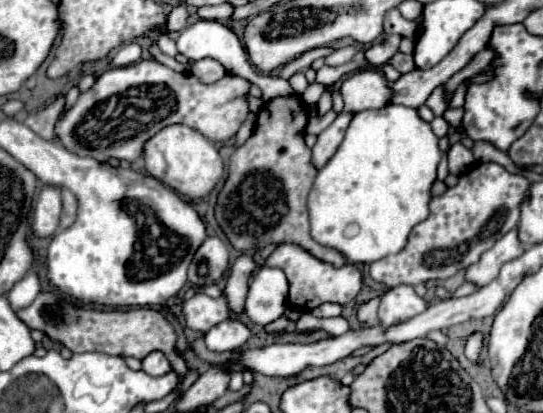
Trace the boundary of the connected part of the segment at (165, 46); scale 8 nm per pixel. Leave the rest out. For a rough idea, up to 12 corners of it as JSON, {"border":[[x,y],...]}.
{"border":[[163,32],[157,46],[167,56],[177,56],[175,42]]}

